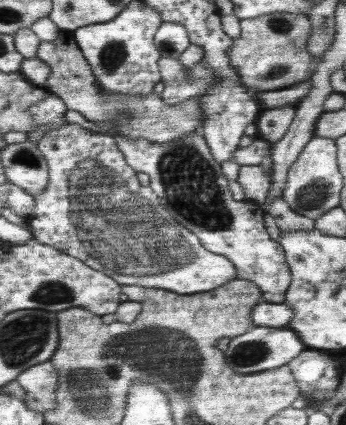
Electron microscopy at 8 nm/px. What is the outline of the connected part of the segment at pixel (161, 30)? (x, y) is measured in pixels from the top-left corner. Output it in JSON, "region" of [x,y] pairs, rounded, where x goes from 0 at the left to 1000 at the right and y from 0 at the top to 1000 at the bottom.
{"region":[[[468,52],[445,80],[445,101],[465,134],[517,139],[523,125],[549,106],[546,80],[523,54]]]}

